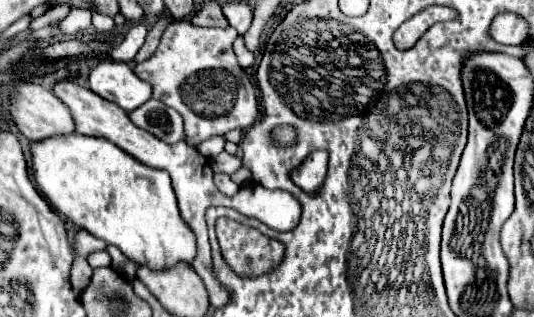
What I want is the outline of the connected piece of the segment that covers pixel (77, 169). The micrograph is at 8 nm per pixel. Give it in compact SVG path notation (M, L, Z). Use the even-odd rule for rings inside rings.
M61 133L51 135L41 141L31 141L31 159L33 159L33 175L41 195L51 203L51 207L71 219L77 227L89 231L97 239L119 247L131 261L139 265L147 265L153 269L173 267L179 261L191 263L195 257L195 235L185 227L175 193L171 187L171 179L161 169L151 169L125 151L117 149L109 139L101 137L85 137L79 133Z

